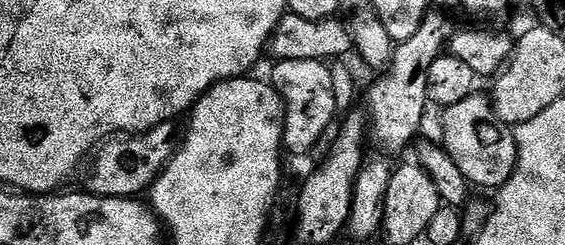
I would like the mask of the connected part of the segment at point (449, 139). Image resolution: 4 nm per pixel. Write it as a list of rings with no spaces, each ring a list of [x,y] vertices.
[[[482,93],[470,94],[461,104],[453,104],[442,111],[443,149],[453,156],[457,167],[464,173],[472,187],[492,186],[498,188],[511,179],[519,159],[515,131],[496,116],[490,97],[482,98]]]

